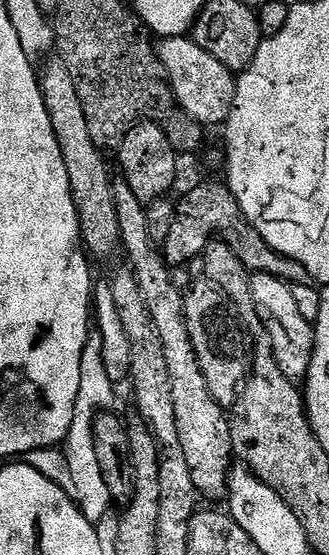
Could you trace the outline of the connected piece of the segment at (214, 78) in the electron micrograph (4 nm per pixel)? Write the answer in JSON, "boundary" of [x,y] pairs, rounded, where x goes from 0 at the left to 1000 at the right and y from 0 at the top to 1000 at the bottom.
{"boundary":[[[571,63],[492,70],[483,99],[541,191],[614,227],[681,225],[696,214],[720,168],[720,137],[705,126],[678,119],[666,105],[641,105],[641,97],[629,97],[629,90],[617,90],[617,83],[605,83],[599,74]]]}

